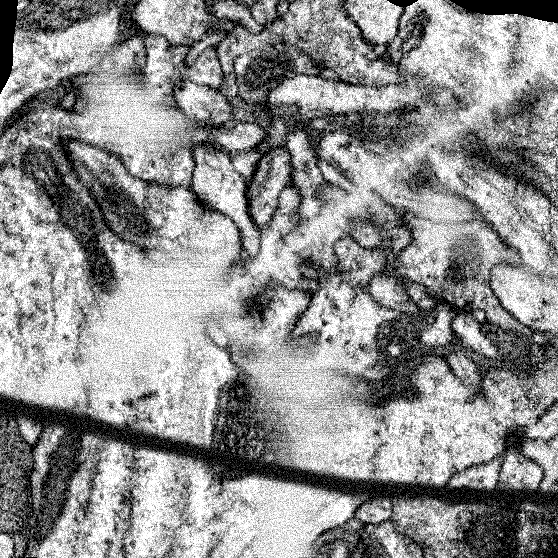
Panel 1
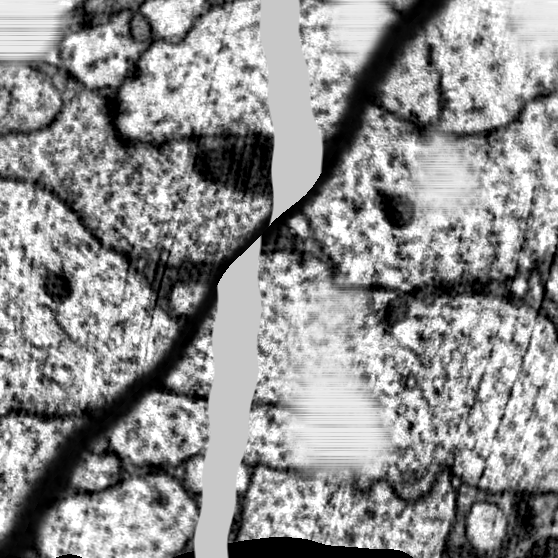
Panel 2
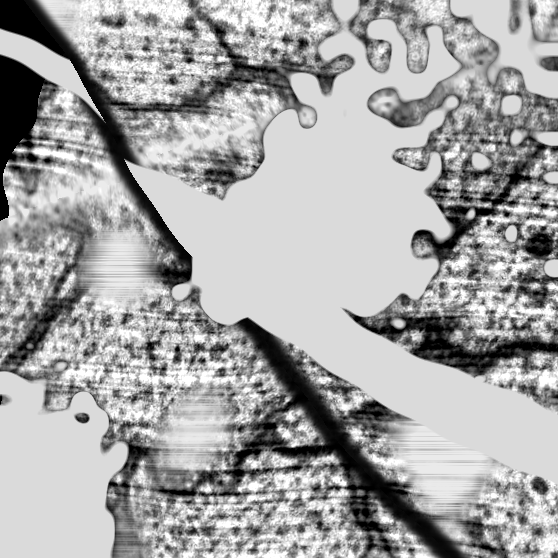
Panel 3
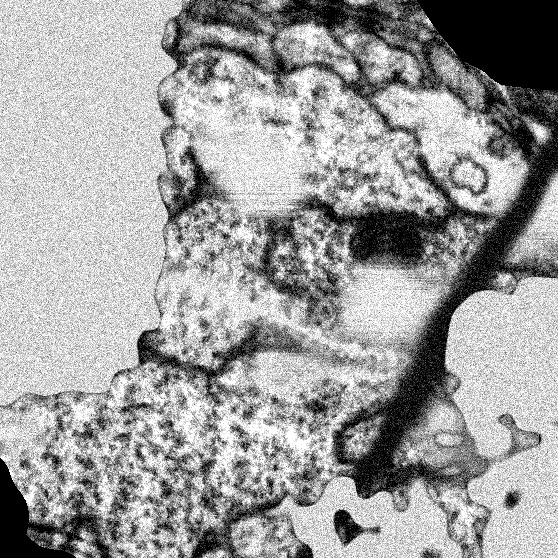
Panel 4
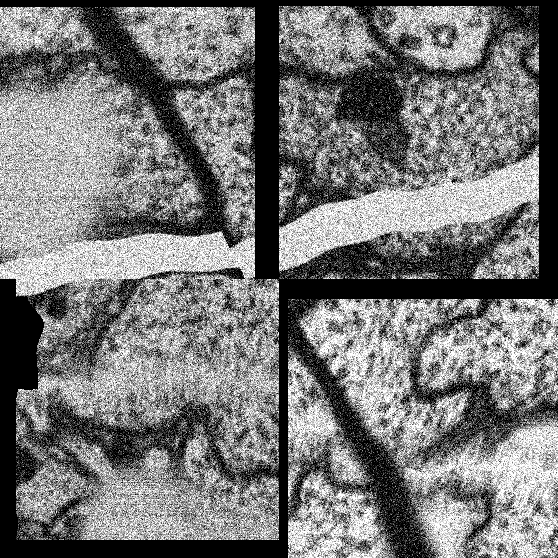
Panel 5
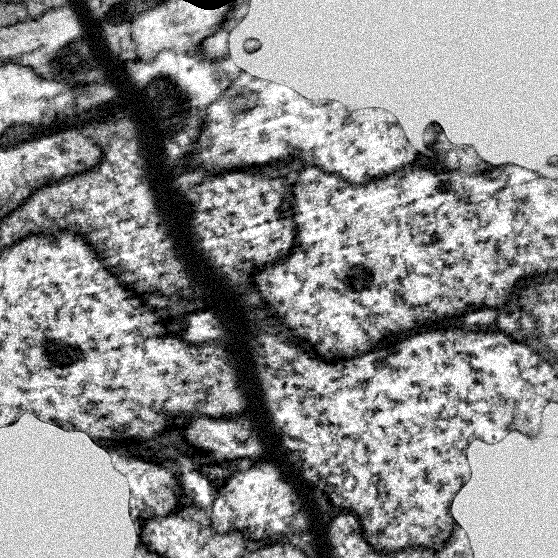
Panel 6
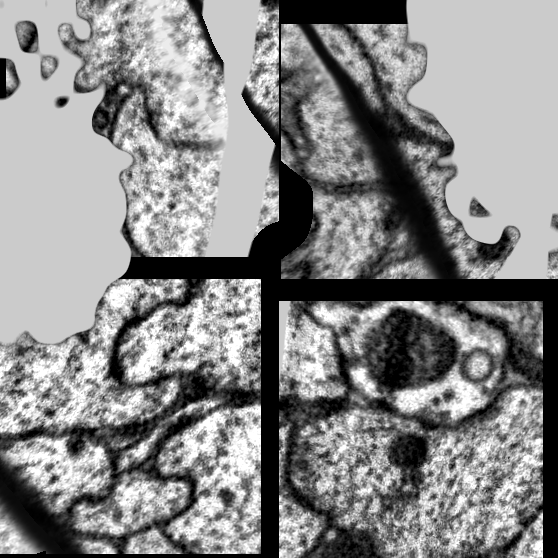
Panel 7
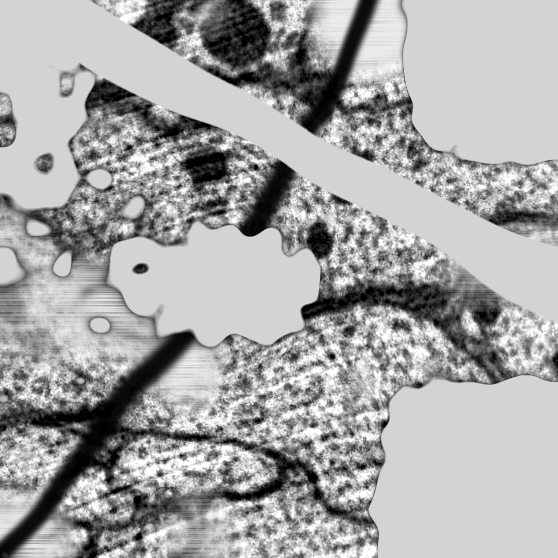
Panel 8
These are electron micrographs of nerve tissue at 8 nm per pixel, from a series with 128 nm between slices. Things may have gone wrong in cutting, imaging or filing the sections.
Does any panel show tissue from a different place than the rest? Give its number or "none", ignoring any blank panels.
1

